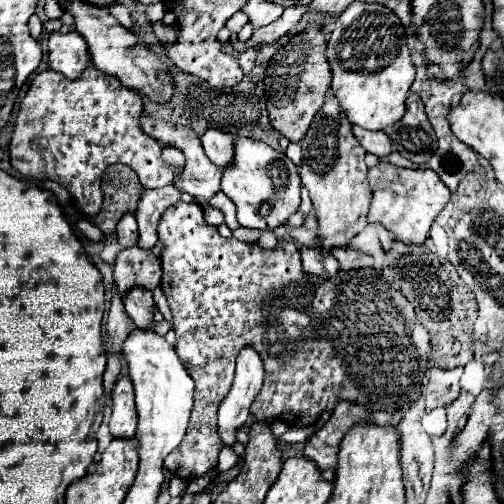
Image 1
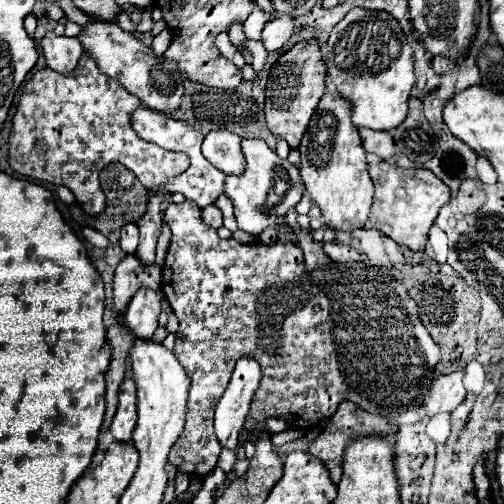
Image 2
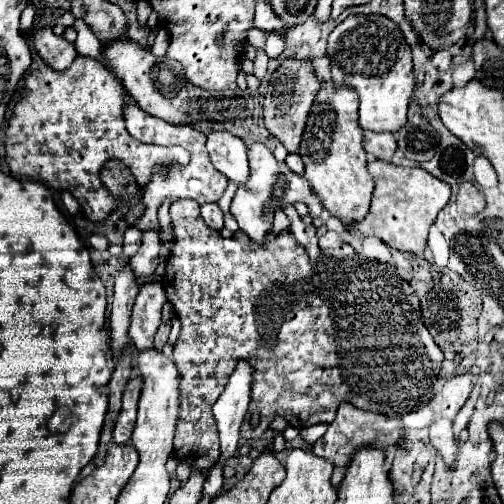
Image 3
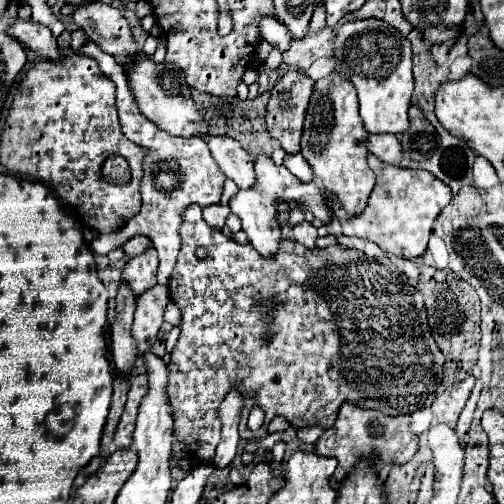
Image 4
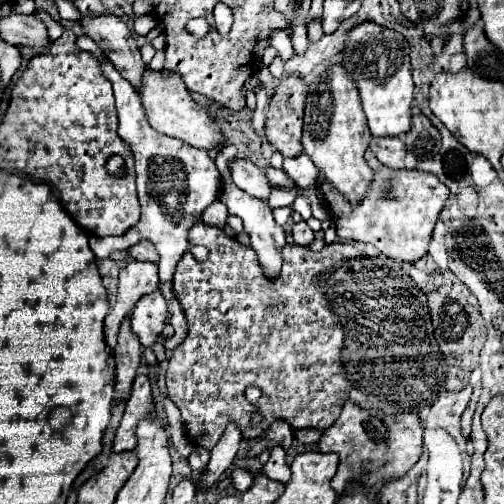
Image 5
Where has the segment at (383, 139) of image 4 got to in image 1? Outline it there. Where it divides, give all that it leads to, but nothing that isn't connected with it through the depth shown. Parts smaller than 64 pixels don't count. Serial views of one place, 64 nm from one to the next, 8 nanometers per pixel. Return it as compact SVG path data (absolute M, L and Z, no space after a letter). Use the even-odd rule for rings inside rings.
M354 126L354 136L368 154L374 154L378 158L386 158L392 152L392 142L386 132L372 132L372 130L364 130L360 126Z

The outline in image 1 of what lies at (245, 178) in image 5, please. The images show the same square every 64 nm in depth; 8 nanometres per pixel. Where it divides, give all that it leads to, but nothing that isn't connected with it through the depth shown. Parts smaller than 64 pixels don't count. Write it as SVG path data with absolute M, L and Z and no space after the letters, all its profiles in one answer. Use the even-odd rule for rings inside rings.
M210 128L202 134L202 148L204 148L206 156L210 158L212 164L216 164L220 168L232 166L234 142L236 142L236 138L228 132L222 132L222 130Z

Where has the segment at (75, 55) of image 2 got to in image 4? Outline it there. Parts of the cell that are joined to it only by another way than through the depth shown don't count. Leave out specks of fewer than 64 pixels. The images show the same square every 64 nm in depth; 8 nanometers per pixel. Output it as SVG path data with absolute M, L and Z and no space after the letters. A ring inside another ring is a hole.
M18 18L16 22L12 22L12 28L8 28L8 36L12 36L14 40L20 40L20 44L34 50L40 58L50 58L54 62L60 60L56 38L52 36L50 28L42 24Z

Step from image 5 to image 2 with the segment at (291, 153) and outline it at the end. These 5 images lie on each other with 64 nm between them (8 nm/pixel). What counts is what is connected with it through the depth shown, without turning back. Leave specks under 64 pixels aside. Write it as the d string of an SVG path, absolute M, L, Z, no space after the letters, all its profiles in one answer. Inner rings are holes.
M316 40L296 44L272 66L268 84L266 84L266 126L274 136L280 136L288 142L290 148L298 148L304 128L312 118L312 112L324 94L326 88L326 66L320 56L320 46Z

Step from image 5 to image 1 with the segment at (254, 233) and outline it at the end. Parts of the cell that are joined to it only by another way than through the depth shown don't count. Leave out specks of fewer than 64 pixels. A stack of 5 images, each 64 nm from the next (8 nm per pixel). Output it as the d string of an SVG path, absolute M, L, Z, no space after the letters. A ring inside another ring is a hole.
M252 138L236 140L234 166L224 170L222 192L236 204L238 224L244 228L276 228L284 224L300 206L302 182L296 164L286 154L270 148L268 144Z

